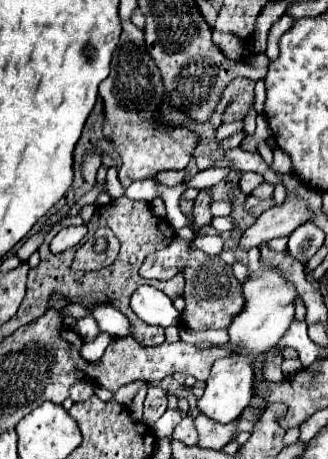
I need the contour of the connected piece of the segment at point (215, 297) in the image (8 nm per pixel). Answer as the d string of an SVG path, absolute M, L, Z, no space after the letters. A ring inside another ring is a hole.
M174 237L174 241L166 247L160 249L158 253L150 253L142 267L140 275L144 279L157 279L164 281L174 277L176 273L184 273L186 277L186 287L184 287L184 313L182 313L182 323L190 329L226 329L234 317L234 311L242 309L242 293L240 293L240 281L234 277L232 267L226 265L220 257L210 257L202 251L188 253L190 241L182 237Z

